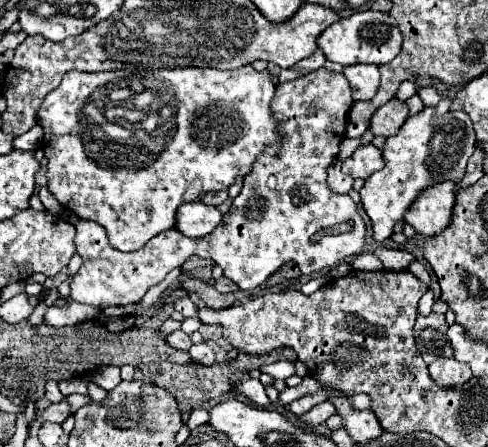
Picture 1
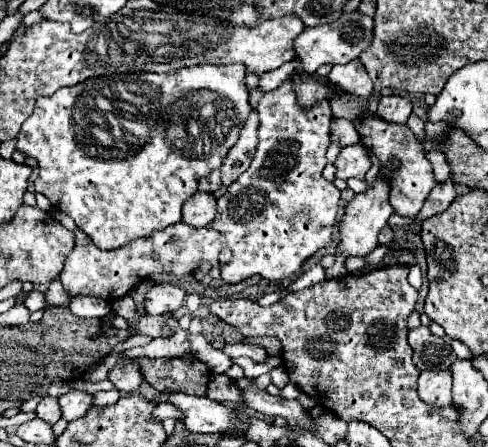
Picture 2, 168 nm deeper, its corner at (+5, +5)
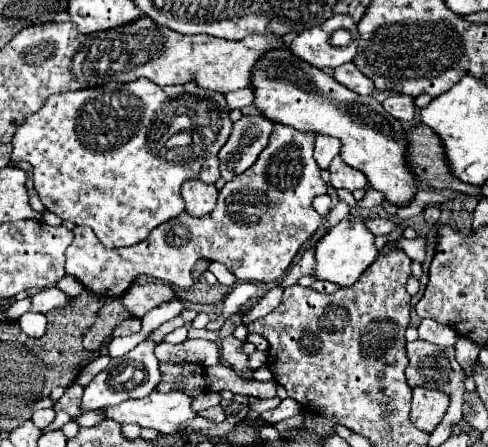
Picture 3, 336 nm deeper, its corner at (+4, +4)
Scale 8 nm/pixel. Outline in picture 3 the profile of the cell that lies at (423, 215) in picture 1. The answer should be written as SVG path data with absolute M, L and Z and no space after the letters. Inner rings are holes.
M288 47L266 51L266 55L258 59L258 65L254 65L250 79L250 85L254 87L252 105L260 115L274 123L294 127L296 131L340 139L342 161L362 171L368 183L382 191L390 203L406 205L416 197L416 179L404 159L406 133L400 127L400 121L390 117L374 97L362 97L346 89L322 69L310 67L306 61L298 59Z

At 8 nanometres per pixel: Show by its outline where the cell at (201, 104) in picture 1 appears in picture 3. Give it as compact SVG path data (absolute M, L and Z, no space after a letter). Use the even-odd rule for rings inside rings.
M148 79L52 95L16 129L10 159L28 161L32 165L34 189L46 211L72 221L74 225L92 227L104 247L136 245L138 241L144 241L154 227L184 211L180 185L186 179L198 177L204 159L216 155L228 141L232 121L226 111L224 95L212 91L212 97L222 97L222 109L216 109L208 93L194 83L160 87ZM190 107L206 107L206 117L202 117L202 121L198 117L194 119L190 111L196 109Z

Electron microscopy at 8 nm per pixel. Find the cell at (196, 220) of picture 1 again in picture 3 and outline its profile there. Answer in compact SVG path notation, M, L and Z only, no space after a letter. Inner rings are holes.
M188 179L182 185L182 197L186 201L186 211L194 217L204 217L214 209L218 189L210 183L202 183L200 179Z

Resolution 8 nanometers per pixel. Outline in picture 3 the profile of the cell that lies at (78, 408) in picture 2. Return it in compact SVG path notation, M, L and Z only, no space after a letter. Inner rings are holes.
M142 341L130 353L110 359L108 367L104 371L100 371L90 381L90 385L84 389L82 411L94 411L94 409L118 405L128 399L140 399L140 397L146 397L150 391L154 391L156 385L160 383L160 369L158 369L158 361L154 357L154 347L156 345L150 341Z

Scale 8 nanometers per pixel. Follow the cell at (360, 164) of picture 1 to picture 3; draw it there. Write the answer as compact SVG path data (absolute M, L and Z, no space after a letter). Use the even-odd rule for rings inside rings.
M340 157L332 159L328 171L330 171L330 187L334 189L348 189L352 193L356 189L364 189L368 183L358 169L348 167Z

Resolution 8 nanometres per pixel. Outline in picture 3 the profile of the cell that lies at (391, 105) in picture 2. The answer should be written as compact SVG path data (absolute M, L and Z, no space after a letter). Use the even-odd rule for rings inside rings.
M400 93L390 95L390 97L382 103L382 107L384 107L394 119L398 119L398 121L412 121L414 111L416 111L416 107L414 107L414 97L410 97L410 95L400 95Z

